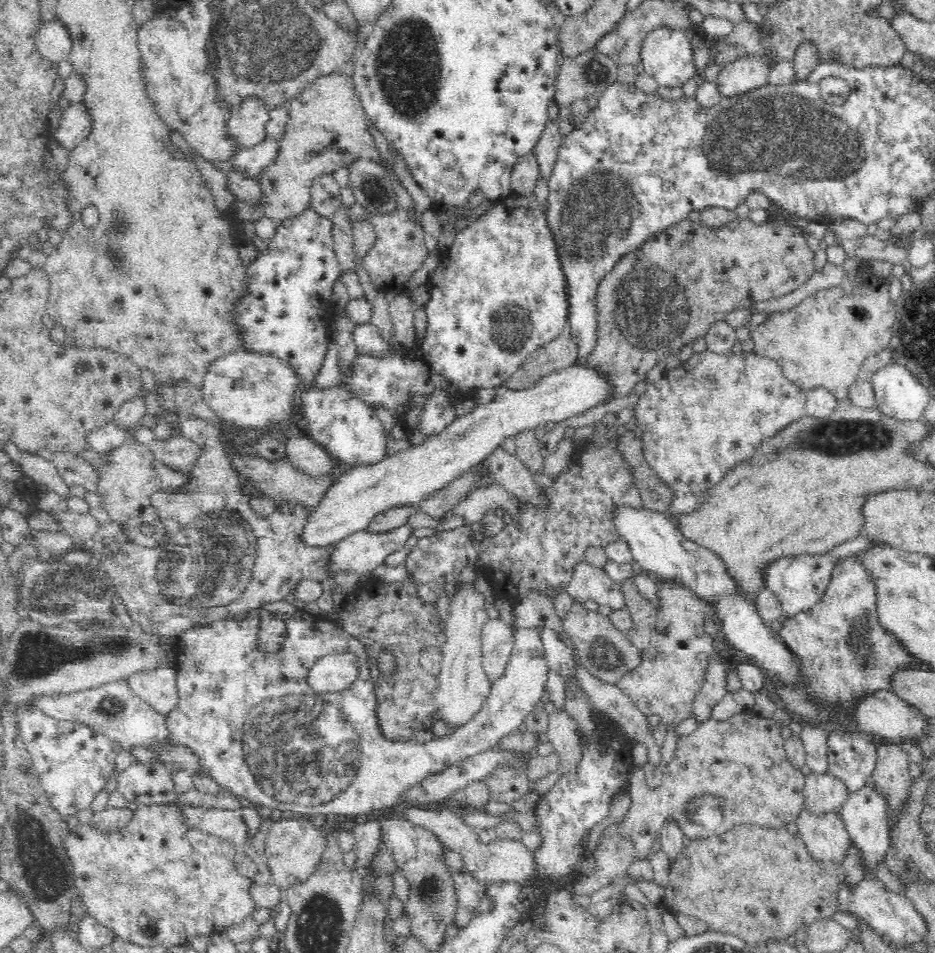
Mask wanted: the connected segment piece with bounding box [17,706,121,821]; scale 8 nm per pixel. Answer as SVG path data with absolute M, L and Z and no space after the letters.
M19 706L17 712L18 732L51 809L64 821L89 809L95 796L103 791L113 774L120 743L96 734L80 722L49 717L34 706Z

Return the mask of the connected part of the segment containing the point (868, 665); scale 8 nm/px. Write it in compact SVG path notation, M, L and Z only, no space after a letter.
M850 557L839 560L834 567L826 592L818 602L799 614L785 616L779 633L784 642L801 658L801 670L808 675L809 688L805 692L771 683L768 690L778 704L799 715L802 722L820 722L828 727L853 727L834 713L818 712L808 698L815 695L825 702L837 705L847 699L858 698L880 689L890 691L888 678L896 667L919 667L906 652L898 646L894 636L878 626L874 606L874 585L867 580L862 565L855 564Z

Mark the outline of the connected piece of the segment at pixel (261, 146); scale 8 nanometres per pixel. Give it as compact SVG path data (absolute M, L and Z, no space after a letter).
M266 136L263 142L238 150L229 162L235 170L259 179L279 156L279 142L274 137Z

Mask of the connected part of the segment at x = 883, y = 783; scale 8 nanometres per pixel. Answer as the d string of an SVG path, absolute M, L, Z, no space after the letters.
M879 742L876 749L876 764L872 773L873 784L888 799L891 812L891 824L896 824L896 814L907 798L907 787L910 786L908 763L910 757L897 742Z

